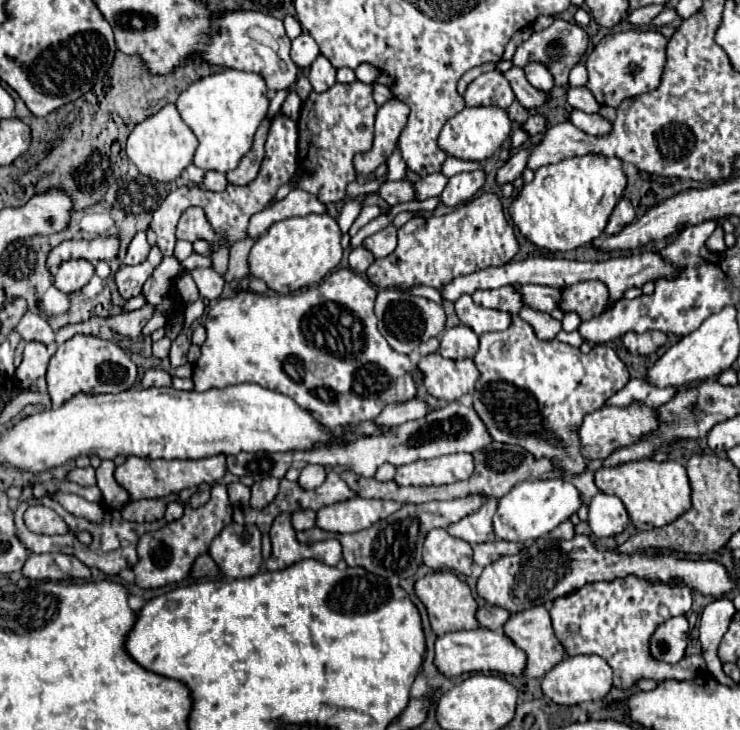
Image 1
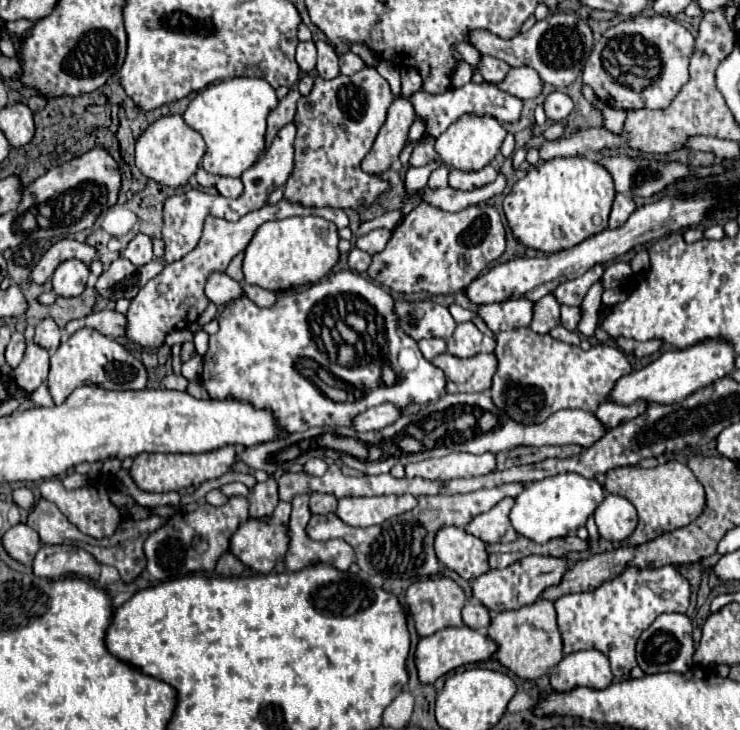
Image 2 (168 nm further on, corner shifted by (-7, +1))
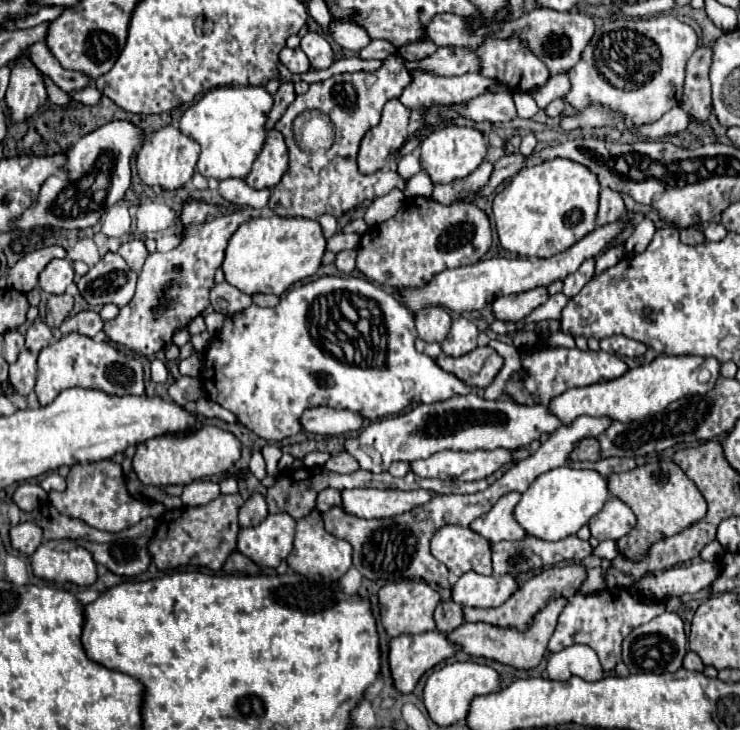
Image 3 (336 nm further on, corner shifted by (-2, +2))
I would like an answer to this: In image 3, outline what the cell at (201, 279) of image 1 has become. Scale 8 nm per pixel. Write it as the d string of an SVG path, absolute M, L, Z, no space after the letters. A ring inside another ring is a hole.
M227 281L213 285L213 289L211 289L211 307L223 315L247 309L251 303L253 301L249 295L241 293L237 287L229 285Z

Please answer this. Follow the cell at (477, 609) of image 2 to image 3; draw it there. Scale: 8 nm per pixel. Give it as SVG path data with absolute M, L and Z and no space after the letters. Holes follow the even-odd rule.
M447 601L443 605L439 603L435 607L433 619L435 619L435 625L437 625L439 633L449 633L463 623L463 609L461 609L461 605L457 605L453 601Z

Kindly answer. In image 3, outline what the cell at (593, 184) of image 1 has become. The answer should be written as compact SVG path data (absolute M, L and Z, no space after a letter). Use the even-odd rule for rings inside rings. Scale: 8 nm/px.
M571 159L523 167L493 199L493 221L499 245L521 257L553 257L595 229L599 199L597 177Z

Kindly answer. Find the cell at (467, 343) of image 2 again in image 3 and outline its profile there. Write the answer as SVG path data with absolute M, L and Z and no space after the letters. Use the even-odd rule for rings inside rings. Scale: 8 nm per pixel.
M465 317L455 319L449 335L445 337L445 341L441 345L443 353L451 355L451 357L461 357L461 355L473 351L475 347L477 347L477 327Z

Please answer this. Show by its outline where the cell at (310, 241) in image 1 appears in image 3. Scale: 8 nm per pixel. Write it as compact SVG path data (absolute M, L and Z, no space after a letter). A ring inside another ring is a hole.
M257 217L239 225L231 235L221 269L225 281L245 295L283 295L293 283L311 277L319 269L323 253L325 237L321 235L321 225L317 221L301 217Z

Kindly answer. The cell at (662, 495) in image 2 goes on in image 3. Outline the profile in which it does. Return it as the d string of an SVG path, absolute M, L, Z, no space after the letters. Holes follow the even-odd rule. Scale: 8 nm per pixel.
M657 461L635 467L625 473L613 473L607 481L609 493L629 505L637 517L637 525L631 529L631 533L617 541L619 553L631 561L641 561L653 543L661 541L663 537L681 533L683 529L701 521L707 513L707 503L703 495L673 461Z

